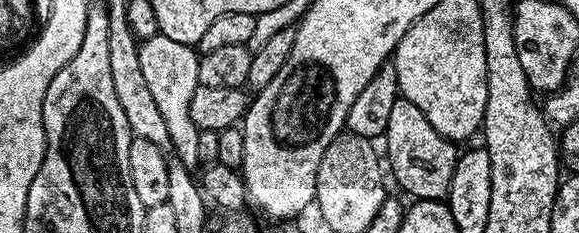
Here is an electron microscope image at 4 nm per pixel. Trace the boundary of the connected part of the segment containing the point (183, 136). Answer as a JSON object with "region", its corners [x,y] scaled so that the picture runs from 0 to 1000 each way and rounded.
{"region":[[[273,142],[266,159],[250,163],[242,180],[240,258],[245,313],[250,318],[252,361],[257,365],[259,395],[266,408],[266,438],[273,451],[273,472],[280,481],[280,515],[285,519],[287,549],[292,554],[295,639],[304,652],[306,691],[311,691],[323,734],[340,742],[342,712],[347,717],[349,704],[342,652],[345,558],[335,532],[333,502],[328,498],[326,455],[335,395],[347,365],[342,326],[344,227],[330,197]]]}

